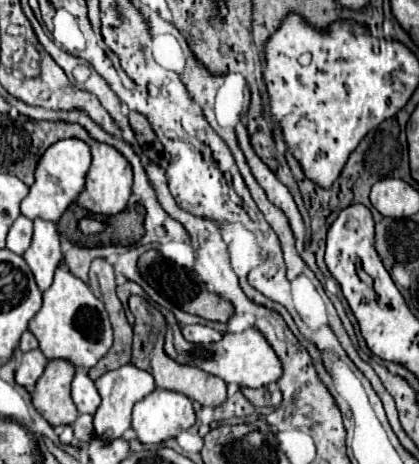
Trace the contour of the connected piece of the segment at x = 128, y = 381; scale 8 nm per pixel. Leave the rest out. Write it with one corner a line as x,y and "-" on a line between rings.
125,364
117,370
103,374
99,380
95,380
95,386
99,390
101,404
99,404
99,410
93,414
93,426
95,426
95,438
99,438
103,442
111,442
111,440
119,438
125,430
129,430
133,404
155,390
155,382
151,378
151,374
145,370
139,370
131,364

